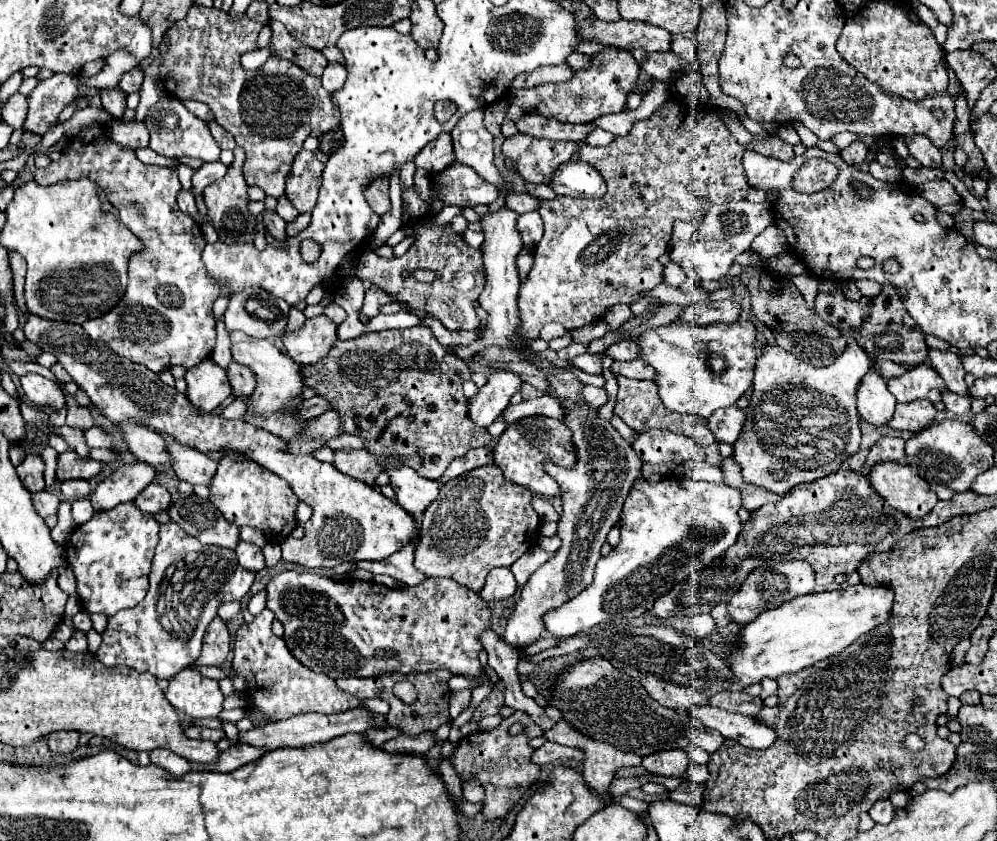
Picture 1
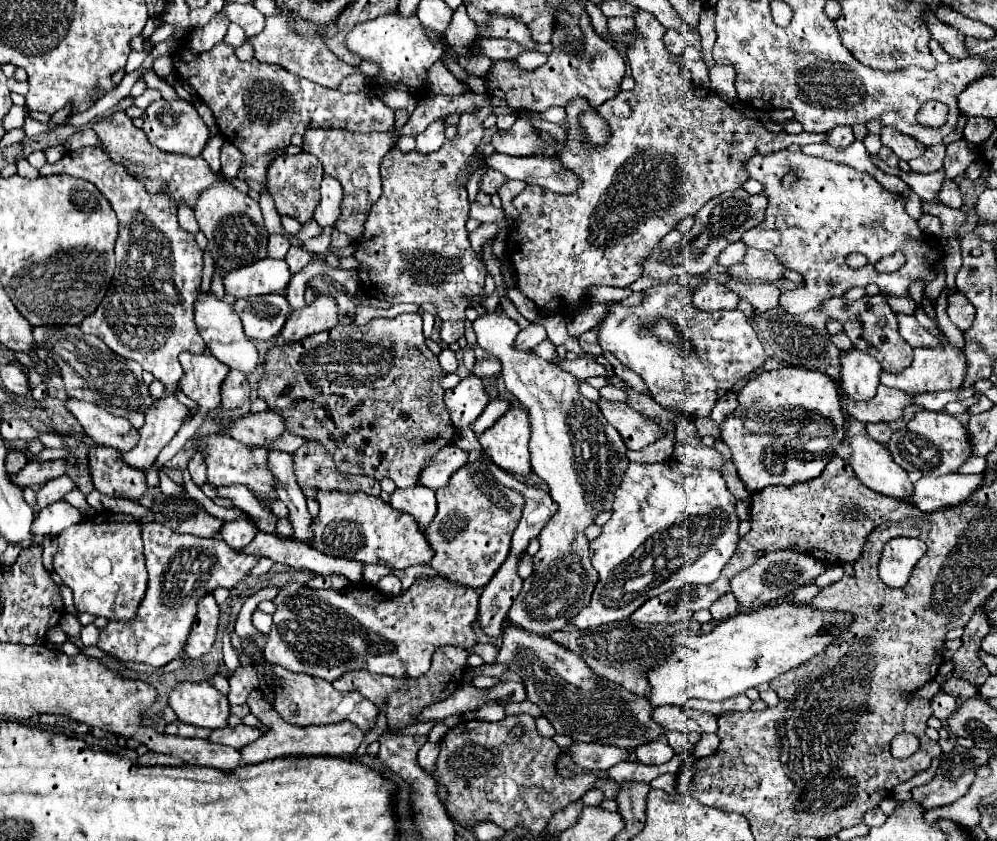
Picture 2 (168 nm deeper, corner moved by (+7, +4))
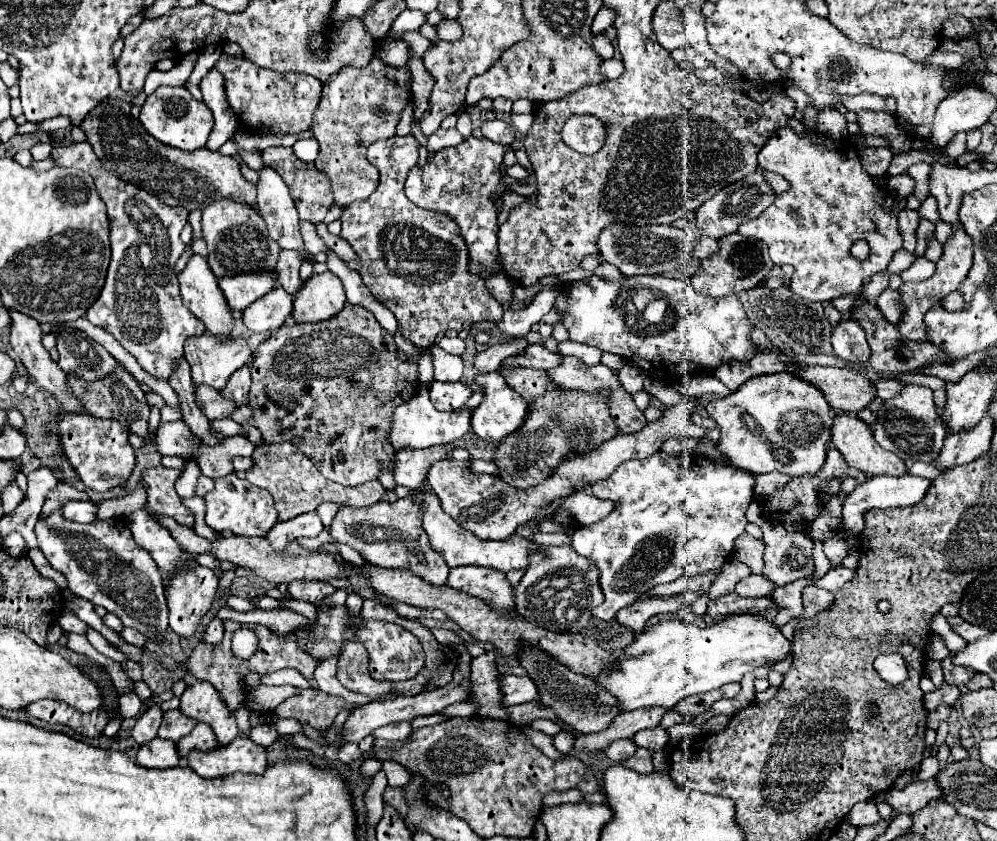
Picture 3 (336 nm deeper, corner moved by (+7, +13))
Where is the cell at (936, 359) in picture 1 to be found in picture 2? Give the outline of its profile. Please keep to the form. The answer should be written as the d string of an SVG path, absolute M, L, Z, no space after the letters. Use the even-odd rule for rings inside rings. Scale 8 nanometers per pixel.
M899 315L899 333L901 337L911 345L911 347L925 347L925 349L935 349L941 347L941 341L937 337L933 337L931 333L927 333L915 317L907 317L907 315Z

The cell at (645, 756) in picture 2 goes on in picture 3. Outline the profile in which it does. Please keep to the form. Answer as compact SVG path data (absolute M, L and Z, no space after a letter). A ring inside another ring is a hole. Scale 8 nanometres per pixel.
M655 726L655 728L645 728L641 732L637 732L633 736L633 742L641 748L647 748L651 752L657 752L657 750L663 750L665 744L669 742L669 734L665 728L661 726Z

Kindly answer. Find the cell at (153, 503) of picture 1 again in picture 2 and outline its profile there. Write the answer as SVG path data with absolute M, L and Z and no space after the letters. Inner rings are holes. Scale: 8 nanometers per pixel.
M91 447L89 465L93 475L93 485L109 497L139 499L147 493L145 473L137 471L121 461L121 453L113 447Z

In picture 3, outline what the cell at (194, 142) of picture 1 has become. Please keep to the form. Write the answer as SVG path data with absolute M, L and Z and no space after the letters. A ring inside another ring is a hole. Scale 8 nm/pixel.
M161 86L153 94L147 96L139 114L145 130L155 136L159 142L167 146L175 146L181 150L199 150L207 144L207 138L213 130L213 112L199 100L195 100L183 86Z

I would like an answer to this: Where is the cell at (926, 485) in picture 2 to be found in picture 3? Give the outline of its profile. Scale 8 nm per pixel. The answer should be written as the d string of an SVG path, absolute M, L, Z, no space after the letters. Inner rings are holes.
M877 476L877 478L867 478L863 484L859 484L853 492L849 492L845 496L843 502L843 524L841 524L841 532L843 534L853 534L859 536L863 530L863 516L865 512L869 512L871 508L905 508L905 506L913 506L917 504L927 488L931 486L929 478L919 478L919 476Z

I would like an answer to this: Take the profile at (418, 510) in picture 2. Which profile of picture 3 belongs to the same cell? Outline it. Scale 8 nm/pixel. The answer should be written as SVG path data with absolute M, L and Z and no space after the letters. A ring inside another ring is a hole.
M395 486L392 490L397 498L403 498L403 496L415 496L415 502L425 510L423 514L423 528L429 536L429 542L433 546L433 550L437 550L449 568L457 568L457 566L469 566L469 564L475 564L475 566L487 566L487 568L495 568L499 572L509 572L509 570L527 570L529 568L529 556L535 554L535 552L541 552L543 546L539 546L537 542L533 540L525 540L525 538L519 538L519 536L511 536L507 540L483 540L483 538L477 538L473 536L469 530L461 528L453 518L449 518L443 510L441 510L441 504L439 504L439 498L433 494L433 492L427 492L427 494L419 494L417 490L413 488L405 488L405 486Z

